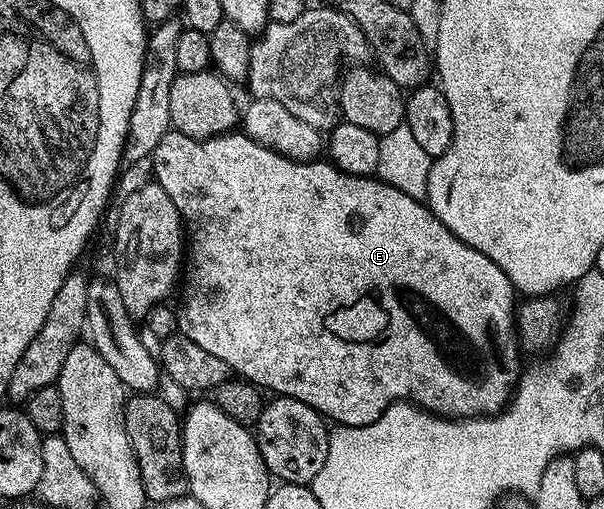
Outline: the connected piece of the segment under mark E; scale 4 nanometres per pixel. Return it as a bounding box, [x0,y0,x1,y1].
[152,131,522,425]

